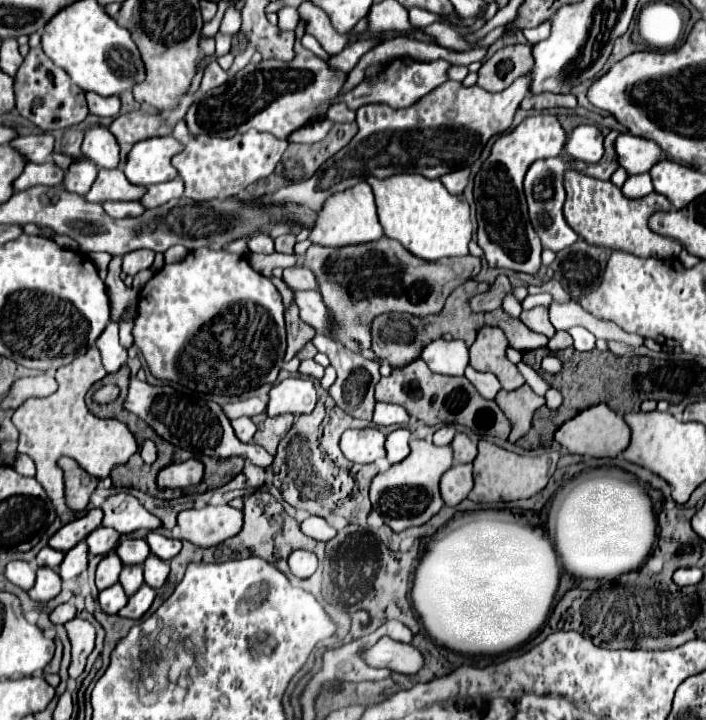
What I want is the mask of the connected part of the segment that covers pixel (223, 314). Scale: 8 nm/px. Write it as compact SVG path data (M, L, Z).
M208 247L204 249L196 249L190 251L182 261L172 263L172 265L164 265L140 291L140 303L138 303L138 317L134 319L134 343L136 347L142 351L144 359L148 361L148 367L152 371L152 375L160 377L160 379L168 379L168 381L176 381L188 389L200 391L200 393L212 393L212 395L242 395L246 391L252 391L264 383L274 383L278 377L278 371L282 369L282 361L284 361L284 351L286 351L286 331L284 331L284 305L282 305L282 297L278 293L278 289L274 287L274 283L260 275L258 271L254 271L248 263L246 257L230 253L226 249L222 251L212 251Z

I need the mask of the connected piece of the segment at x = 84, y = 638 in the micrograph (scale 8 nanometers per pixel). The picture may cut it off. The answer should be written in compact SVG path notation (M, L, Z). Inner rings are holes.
M74 617L72 621L68 621L66 625L70 643L72 643L72 663L70 663L70 679L78 677L84 667L86 667L86 659L94 649L94 639L96 639L96 629L92 627L90 621Z

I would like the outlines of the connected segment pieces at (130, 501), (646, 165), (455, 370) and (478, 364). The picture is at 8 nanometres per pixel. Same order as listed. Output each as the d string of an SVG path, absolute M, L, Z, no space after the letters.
M128 493L112 495L102 505L104 527L112 527L118 533L132 533L138 529L158 529L160 519L148 513L140 501Z
M630 133L618 135L616 153L620 167L624 167L628 175L646 173L656 161L660 161L660 157L664 157L664 151L654 141L646 141Z
M436 339L422 351L420 357L434 373L440 375L464 375L468 367L468 347L456 339Z
M490 327L480 331L478 341L470 347L470 365L476 371L490 371L490 373L494 373L500 379L502 389L506 389L506 391L522 387L526 383L524 377L520 375L516 365L510 363L508 357L506 357L508 341L502 337L502 333L496 335L498 339L494 339L490 335L492 335Z

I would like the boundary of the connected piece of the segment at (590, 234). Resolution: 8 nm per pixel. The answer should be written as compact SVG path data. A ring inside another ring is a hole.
M568 169L564 173L564 189L566 189L564 217L568 225L588 243L628 251L638 257L658 257L658 259L676 257L682 251L682 245L678 241L662 237L650 231L648 227L648 219L652 213L672 209L672 203L664 195L650 193L642 199L628 199L612 181L594 179L574 169Z

